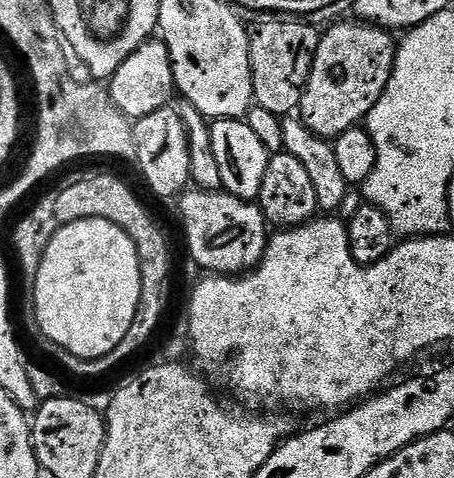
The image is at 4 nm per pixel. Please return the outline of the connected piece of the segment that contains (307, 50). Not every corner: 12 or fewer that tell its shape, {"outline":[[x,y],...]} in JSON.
{"outline":[[301,18],[249,32],[256,107],[300,109],[319,32]]}

